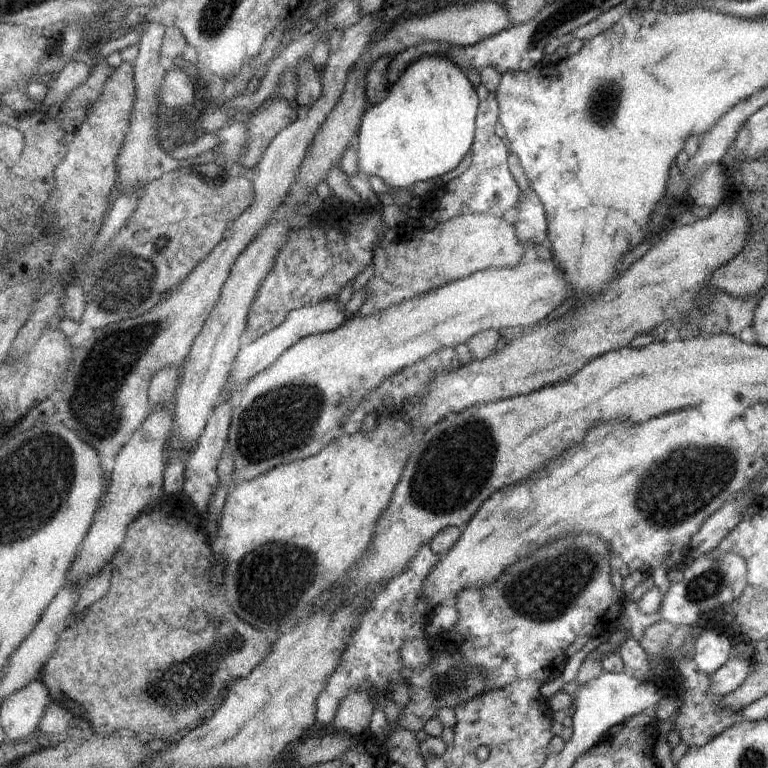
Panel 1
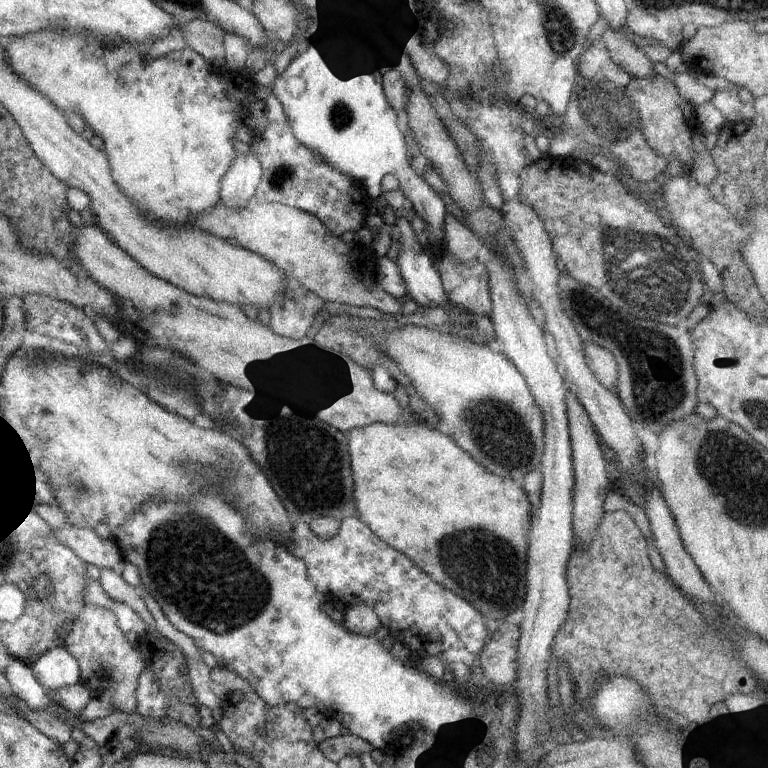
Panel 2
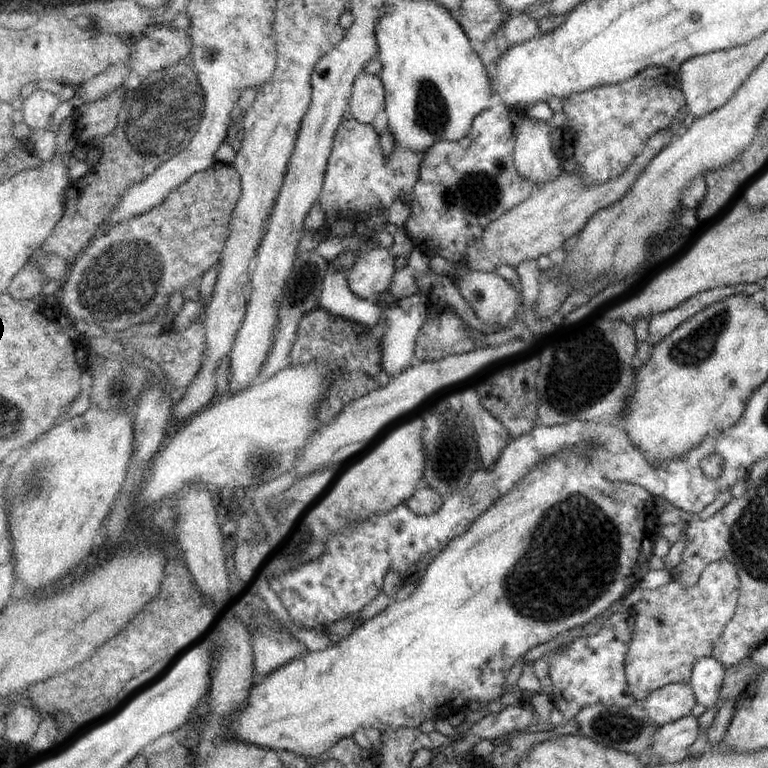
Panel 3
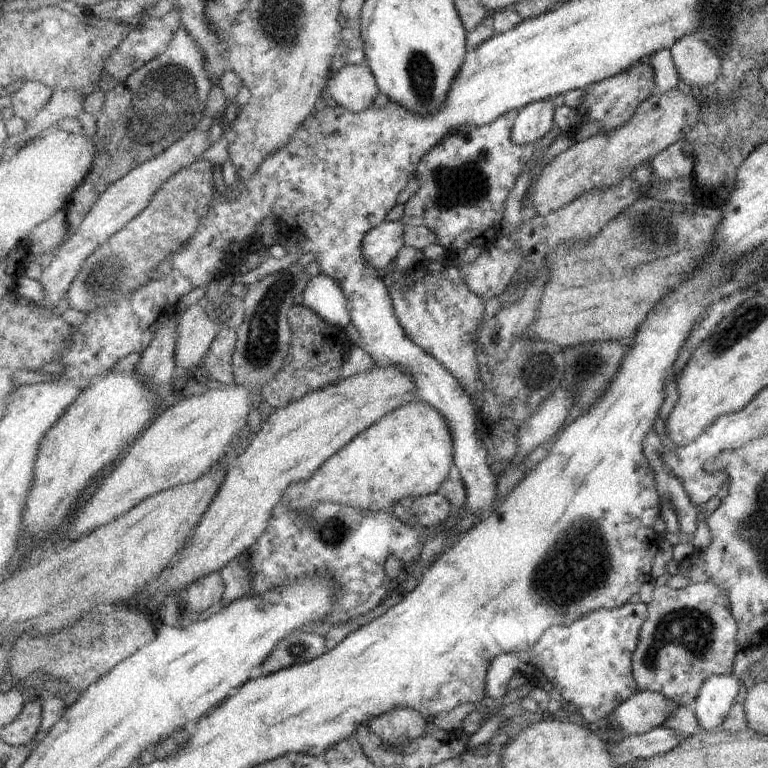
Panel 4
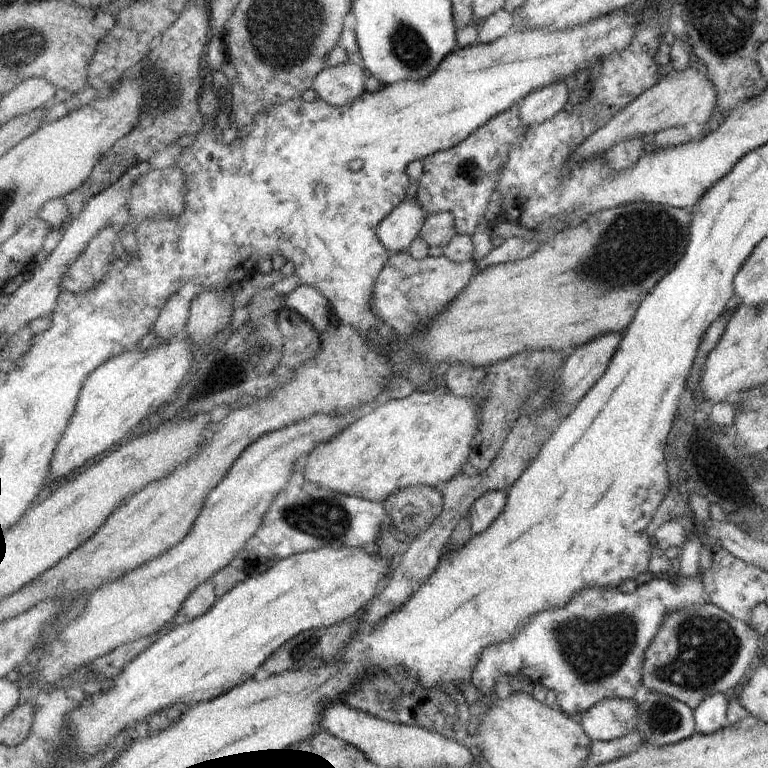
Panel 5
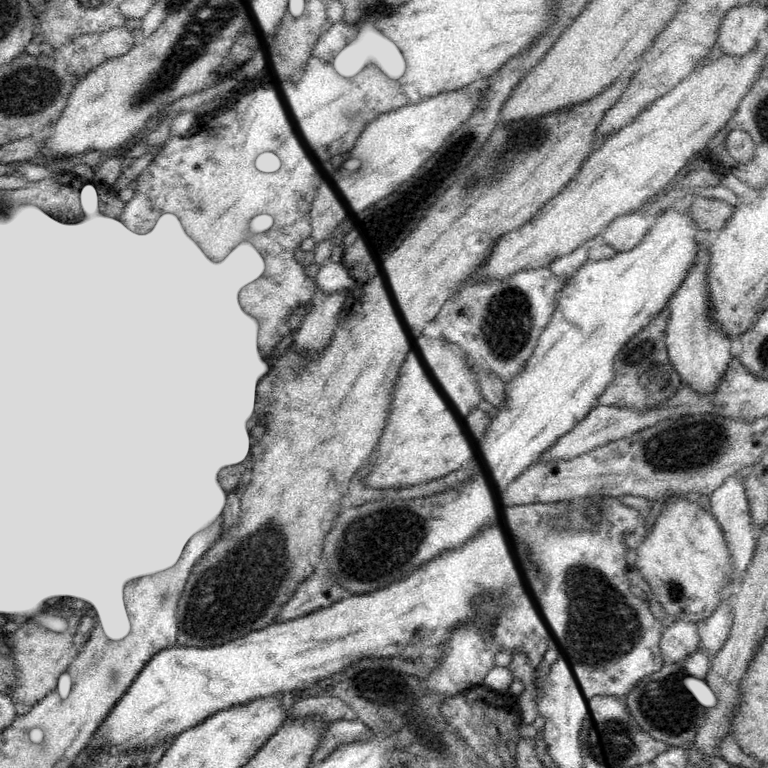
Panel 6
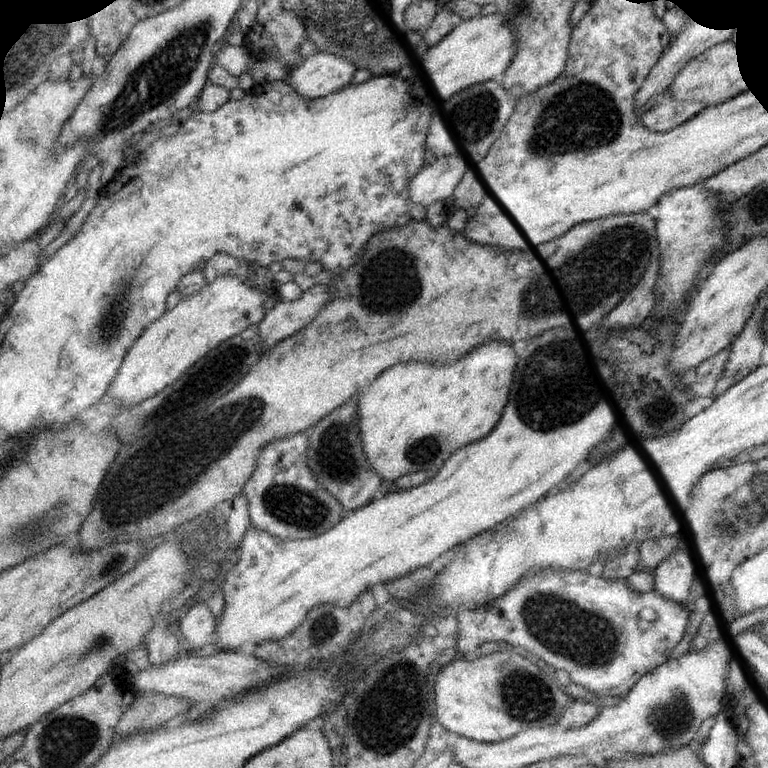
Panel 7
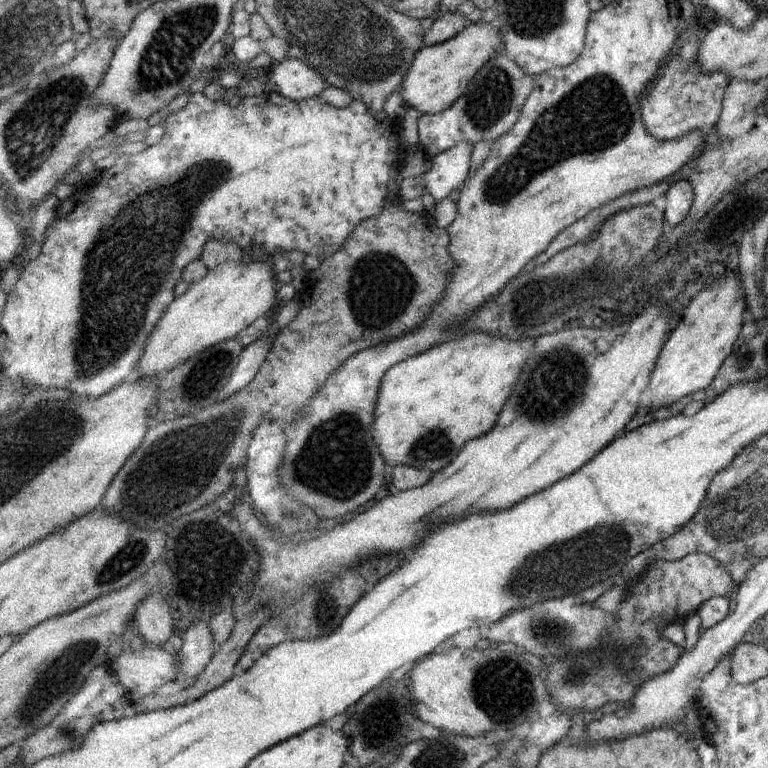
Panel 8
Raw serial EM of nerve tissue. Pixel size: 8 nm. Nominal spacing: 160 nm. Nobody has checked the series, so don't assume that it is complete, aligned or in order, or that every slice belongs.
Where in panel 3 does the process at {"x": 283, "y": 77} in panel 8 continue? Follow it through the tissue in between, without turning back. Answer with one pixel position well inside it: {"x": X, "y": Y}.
{"x": 370, "y": 100}

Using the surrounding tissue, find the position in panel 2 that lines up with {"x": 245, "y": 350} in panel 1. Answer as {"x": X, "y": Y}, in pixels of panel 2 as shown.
{"x": 522, "y": 350}

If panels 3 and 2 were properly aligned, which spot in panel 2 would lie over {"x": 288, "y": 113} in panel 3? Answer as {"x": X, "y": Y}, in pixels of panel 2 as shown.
{"x": 483, "y": 108}

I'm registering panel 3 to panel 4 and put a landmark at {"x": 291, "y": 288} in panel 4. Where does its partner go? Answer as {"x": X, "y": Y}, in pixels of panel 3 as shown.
{"x": 299, "y": 297}

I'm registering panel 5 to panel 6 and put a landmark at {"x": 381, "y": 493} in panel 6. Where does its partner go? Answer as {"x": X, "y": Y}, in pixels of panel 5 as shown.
{"x": 499, "y": 388}

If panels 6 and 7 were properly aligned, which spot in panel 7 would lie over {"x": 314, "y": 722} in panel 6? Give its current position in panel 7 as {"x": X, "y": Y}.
{"x": 724, "y": 363}

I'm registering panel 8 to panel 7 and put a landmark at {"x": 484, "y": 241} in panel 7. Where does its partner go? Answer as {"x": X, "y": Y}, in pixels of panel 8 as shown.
{"x": 474, "y": 247}

